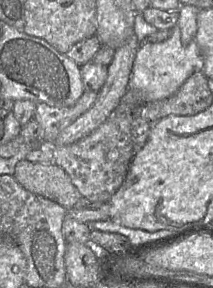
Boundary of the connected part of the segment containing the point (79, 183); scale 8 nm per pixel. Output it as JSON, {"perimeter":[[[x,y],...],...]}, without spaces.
{"perimeter":[[[118,110],[92,133],[66,146],[54,146],[53,163],[69,176],[82,198],[91,203],[106,203],[123,184],[130,163],[145,145],[153,123]]]}

